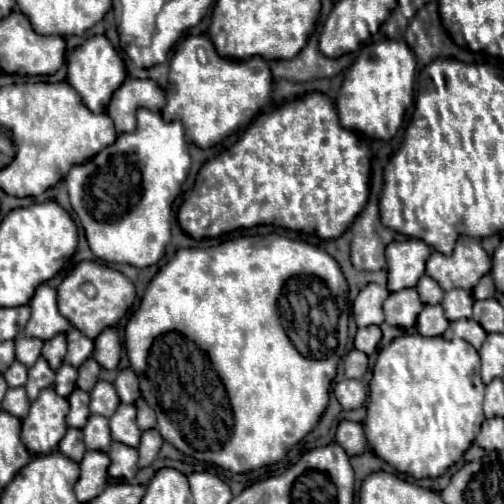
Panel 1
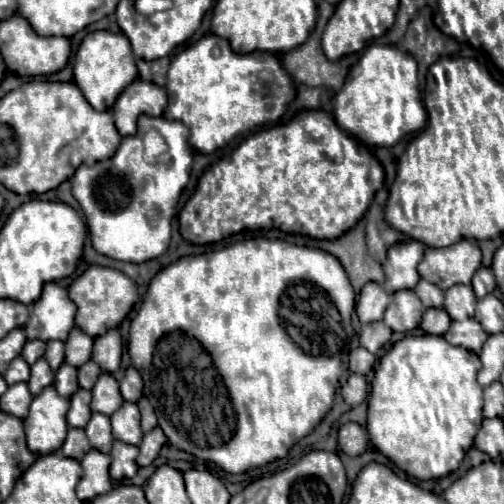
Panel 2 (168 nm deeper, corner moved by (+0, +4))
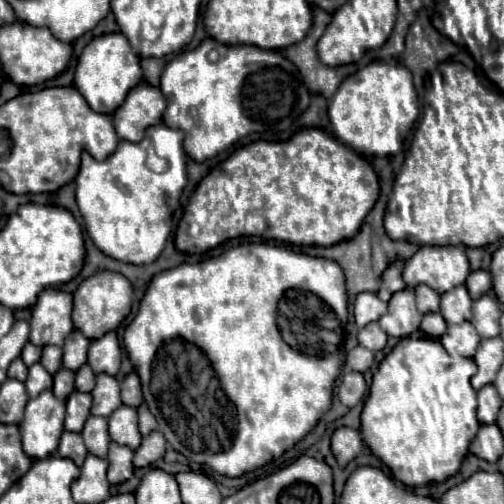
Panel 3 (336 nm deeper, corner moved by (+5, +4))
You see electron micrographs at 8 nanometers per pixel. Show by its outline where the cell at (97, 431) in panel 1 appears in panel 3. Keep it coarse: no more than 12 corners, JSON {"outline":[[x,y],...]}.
{"outline":[[89,416],[85,446],[99,458],[107,456],[107,418]]}

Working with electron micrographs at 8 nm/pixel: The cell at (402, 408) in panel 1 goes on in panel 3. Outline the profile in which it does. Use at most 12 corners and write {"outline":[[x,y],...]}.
{"outline":[[401,338],[361,436],[405,486],[459,470],[481,426],[473,358]]}

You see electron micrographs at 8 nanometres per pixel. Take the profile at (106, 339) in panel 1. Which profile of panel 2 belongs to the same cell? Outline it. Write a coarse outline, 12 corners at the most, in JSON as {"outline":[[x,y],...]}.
{"outline":[[114,328],[94,338],[92,360],[104,372],[116,372],[122,338]]}

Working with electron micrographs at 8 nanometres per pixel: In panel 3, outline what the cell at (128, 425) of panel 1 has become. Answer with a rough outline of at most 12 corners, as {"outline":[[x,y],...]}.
{"outline":[[119,406],[109,420],[113,442],[141,444],[135,408]]}

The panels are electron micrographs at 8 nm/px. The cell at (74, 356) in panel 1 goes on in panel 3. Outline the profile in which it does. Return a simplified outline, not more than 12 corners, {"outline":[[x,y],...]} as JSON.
{"outline":[[79,330],[65,338],[63,366],[79,370],[87,362],[89,340]]}

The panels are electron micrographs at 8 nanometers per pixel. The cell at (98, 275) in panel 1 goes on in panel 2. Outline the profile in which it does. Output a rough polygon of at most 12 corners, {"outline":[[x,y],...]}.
{"outline":[[90,266],[68,292],[92,338],[118,328],[138,300],[124,272]]}

